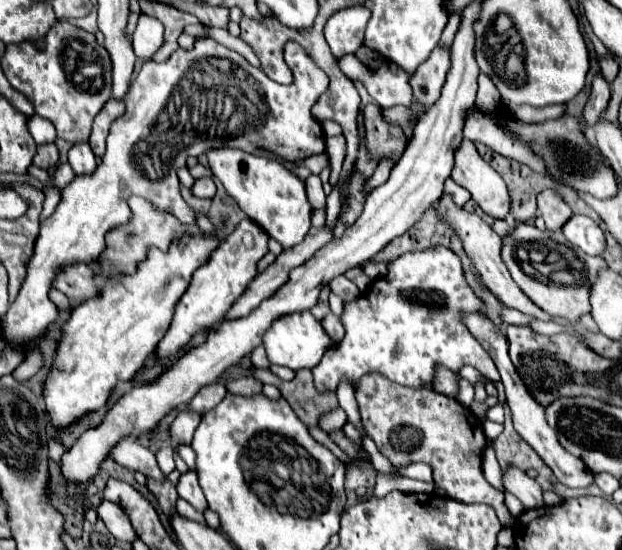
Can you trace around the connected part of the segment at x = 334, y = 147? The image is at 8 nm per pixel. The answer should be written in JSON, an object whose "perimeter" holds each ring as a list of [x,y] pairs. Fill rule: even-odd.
{"perimeter":[[[340,134],[338,136],[326,138],[325,144],[331,162],[329,183],[333,186],[337,185],[339,182],[339,175],[346,155],[346,139],[343,134]]]}

